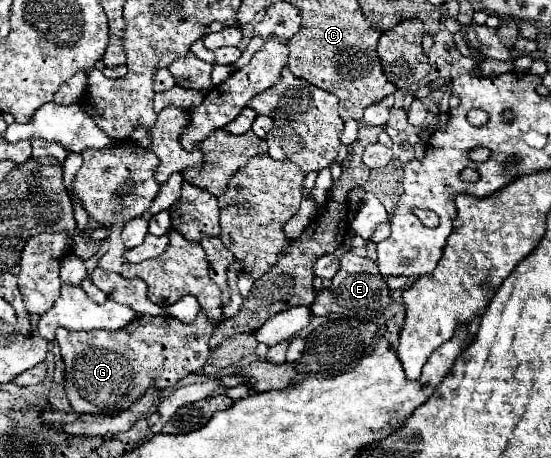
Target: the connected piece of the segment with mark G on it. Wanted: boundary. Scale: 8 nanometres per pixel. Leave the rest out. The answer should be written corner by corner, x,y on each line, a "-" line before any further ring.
200,311
192,323
180,323
174,317
140,315
118,331
70,331
60,327
56,341
64,361
64,389
74,411
78,413
118,413
138,401
150,385
160,389
202,369
210,357
208,339
214,323

